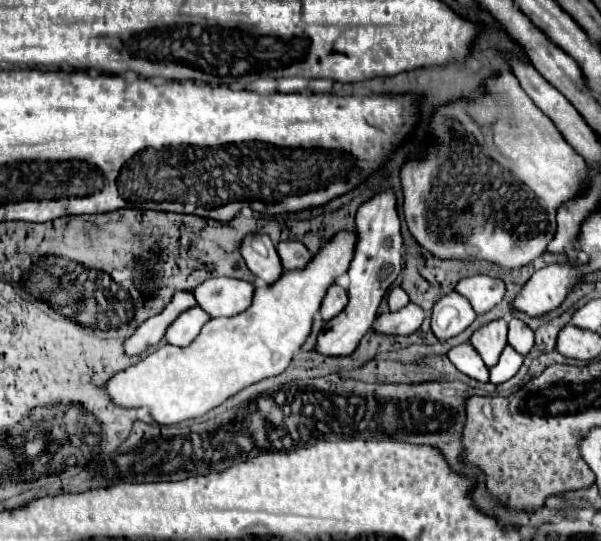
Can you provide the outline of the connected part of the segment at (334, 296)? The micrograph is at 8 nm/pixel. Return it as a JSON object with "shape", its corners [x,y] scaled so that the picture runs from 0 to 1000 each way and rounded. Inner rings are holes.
{"shape":[[[554,525],[544,536],[544,543],[537,551],[537,562],[534,562],[537,595],[547,595],[551,588],[557,588],[574,566],[577,566],[577,540],[564,525]]]}

